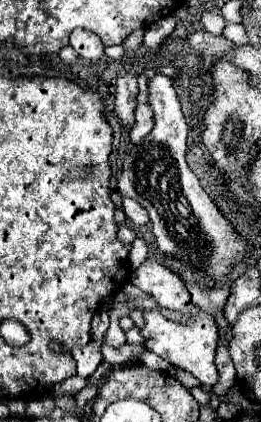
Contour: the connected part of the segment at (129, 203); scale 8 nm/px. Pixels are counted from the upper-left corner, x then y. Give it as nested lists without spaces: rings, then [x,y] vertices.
[[[124,197],[124,199],[122,199],[122,207],[124,207],[126,217],[128,217],[130,221],[134,221],[136,225],[146,225],[146,223],[150,221],[150,219],[148,219],[146,209],[144,209],[144,207],[142,207],[138,201]]]

